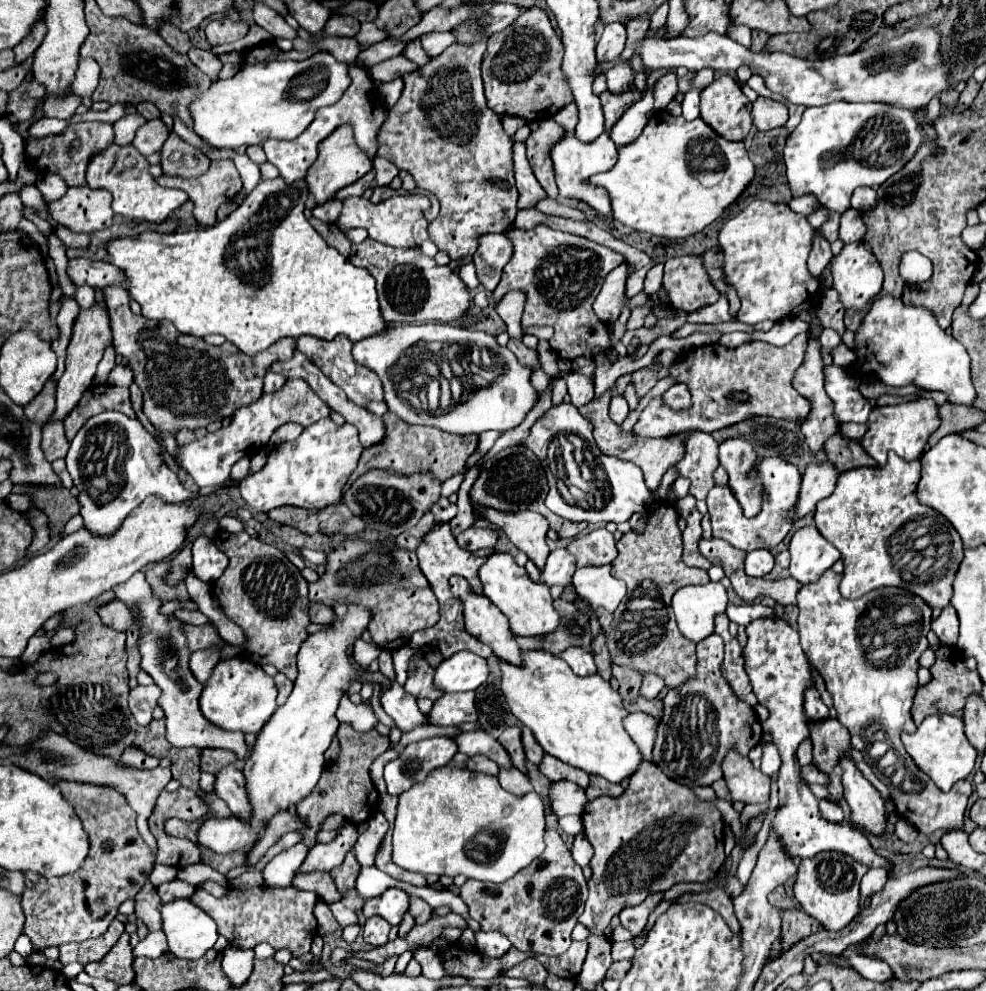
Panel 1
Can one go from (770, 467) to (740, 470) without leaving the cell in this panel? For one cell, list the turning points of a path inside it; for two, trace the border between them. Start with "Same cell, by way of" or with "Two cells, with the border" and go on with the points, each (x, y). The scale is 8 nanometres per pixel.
Two cells, with the border (762, 508), (763, 482), (761, 481), (761, 479), (757, 479), (752, 476), (752, 474), (755, 472), (755, 469), (757, 468), (759, 459)

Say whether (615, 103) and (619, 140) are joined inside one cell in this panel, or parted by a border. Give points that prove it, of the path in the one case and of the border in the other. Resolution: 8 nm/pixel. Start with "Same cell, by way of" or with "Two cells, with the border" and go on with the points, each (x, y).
Two cells, with the border (609, 133), (610, 130), (613, 130), (614, 124), (626, 113), (626, 110), (642, 100), (643, 93)

